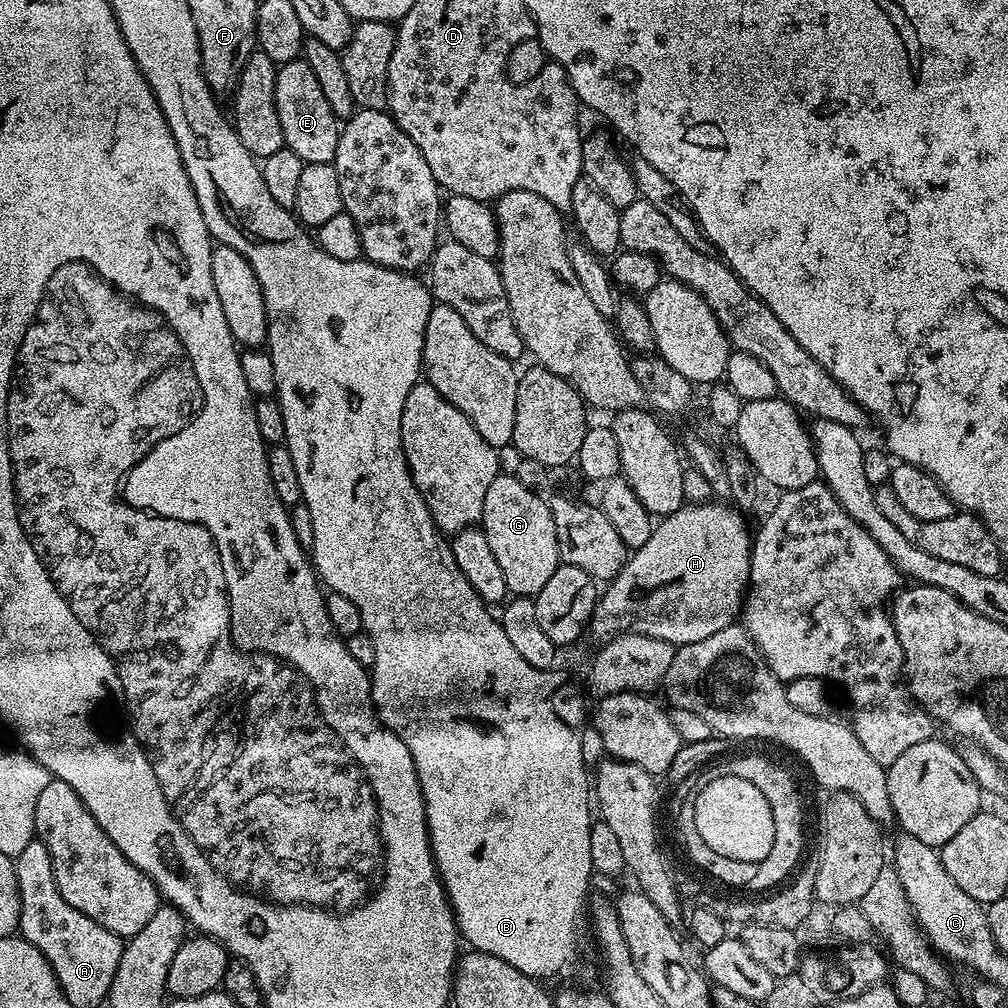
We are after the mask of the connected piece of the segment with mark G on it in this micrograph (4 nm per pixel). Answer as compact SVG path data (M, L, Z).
M498 475L494 482L490 482L490 490L486 490L480 524L486 534L486 542L490 542L490 550L494 550L498 566L502 566L509 593L535 598L561 563L558 534L554 534L554 518L547 499L531 492L516 476Z

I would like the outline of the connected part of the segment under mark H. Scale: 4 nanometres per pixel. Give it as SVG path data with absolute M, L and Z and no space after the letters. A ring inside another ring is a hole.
M688 502L685 503L684 507L679 508L678 511L676 511L674 514L670 514L669 516L663 517L653 527L652 533L650 534L650 542L646 542L646 546L642 546L641 548L635 549L629 555L628 560L624 564L624 568L622 569L621 572L619 572L618 575L615 576L613 580L607 581L606 587L608 588L599 593L598 599L596 601L596 609L594 610L594 614L592 615L592 623L590 625L590 632L591 635L596 635L598 639L600 639L600 642L607 641L609 638L618 636L622 632L637 632L638 634L642 634L643 636L649 636L650 638L658 638L659 640L665 640L668 644L673 645L673 646L679 646L682 644L689 644L690 642L702 642L702 638L710 638L710 634L718 634L718 630L722 630L726 626L730 626L731 624L734 623L734 621L741 615L742 612L742 605L746 599L746 589L748 587L748 575L750 574L750 562L752 561L752 542L753 542L753 537L750 535L750 528L748 532L748 524L749 522L746 519L745 514L743 514L741 511L737 510L735 507L732 506L727 506L724 505L727 503L724 502Z

